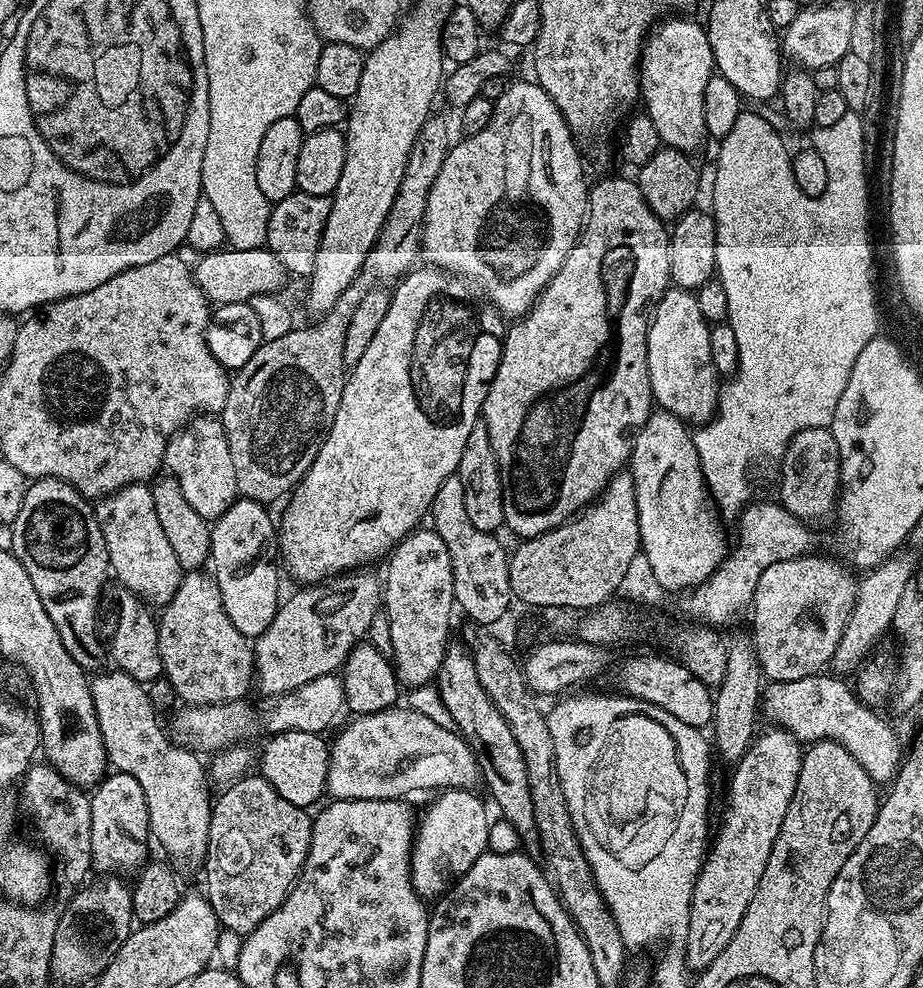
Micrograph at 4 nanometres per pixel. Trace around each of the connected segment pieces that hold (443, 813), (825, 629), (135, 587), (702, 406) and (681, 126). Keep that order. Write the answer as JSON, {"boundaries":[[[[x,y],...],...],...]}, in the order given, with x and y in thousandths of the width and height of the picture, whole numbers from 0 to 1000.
{"boundaries":[[[[488,798],[476,803],[477,806],[464,819],[459,826],[454,827],[451,836],[451,845],[446,851],[446,871],[444,872],[444,885],[446,886],[446,896],[449,901],[457,909],[476,909],[498,890],[523,862],[530,861],[528,854],[529,835],[531,825],[524,819],[524,814],[516,804],[510,801],[503,801],[499,798]]],[[[868,561],[850,567],[837,567],[829,570],[824,574],[828,576],[824,579],[822,576],[818,584],[813,608],[815,614],[813,647],[815,653],[819,655],[823,679],[833,689],[863,688],[889,683],[900,673],[904,658],[908,658],[908,650],[912,646],[912,638],[917,638],[917,630],[923,624],[930,594],[928,584],[923,584],[924,576],[915,573],[909,566],[896,567],[893,563],[884,562]]],[[[156,488],[139,490],[112,503],[103,511],[102,517],[104,527],[108,529],[108,535],[115,545],[120,582],[125,586],[127,583],[134,590],[131,592],[153,607],[171,611],[169,613],[182,611],[193,597],[197,576],[171,529],[171,516],[167,516],[164,493]]],[[[728,289],[711,305],[702,330],[702,373],[707,406],[718,416],[730,419],[746,431],[766,429],[776,420],[782,385],[774,370],[774,362],[769,362],[769,326],[761,322],[761,314],[756,314],[753,295]]],[[[745,18],[720,19],[703,32],[693,55],[693,96],[697,112],[709,123],[716,147],[754,156],[768,141],[761,99],[765,83],[774,75],[774,62],[766,27],[759,21],[741,19]]]]}

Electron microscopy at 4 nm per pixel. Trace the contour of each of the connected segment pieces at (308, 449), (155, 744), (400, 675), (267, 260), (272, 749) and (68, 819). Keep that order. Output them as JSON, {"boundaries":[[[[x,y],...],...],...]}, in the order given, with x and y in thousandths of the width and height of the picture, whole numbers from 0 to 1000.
{"boundaries":[[[[466,119],[457,128],[444,152],[444,160],[440,164],[440,176],[427,200],[427,209],[423,209],[423,217],[401,257],[397,257],[397,265],[392,265],[392,273],[388,273],[384,285],[375,289],[366,306],[362,306],[359,314],[343,323],[340,326],[342,328],[336,332],[317,330],[314,338],[306,338],[306,342],[287,344],[280,354],[275,354],[267,370],[255,373],[247,390],[245,411],[236,422],[244,431],[250,467],[254,468],[254,477],[257,480],[257,496],[263,505],[278,506],[281,510],[290,512],[294,511],[294,506],[299,506],[302,502],[311,503],[324,490],[325,483],[332,480],[345,455],[349,455],[349,447],[353,447],[353,439],[362,427],[362,419],[366,419],[366,407],[371,407],[371,395],[375,384],[372,350],[384,314],[391,309],[392,302],[397,302],[399,296],[406,295],[413,289],[428,288],[434,280],[452,270],[457,259],[462,204],[470,188],[470,180],[475,180],[475,172],[479,172],[479,164],[488,149],[485,130],[479,122],[472,120]]],[[[129,678],[109,679],[107,682],[101,683],[98,688],[98,695],[100,697],[100,705],[102,706],[102,723],[106,727],[106,739],[111,739],[111,751],[113,752],[113,764],[116,772],[120,774],[125,780],[135,781],[141,783],[150,791],[150,796],[154,796],[154,804],[158,804],[158,820],[160,821],[160,841],[167,847],[171,853],[178,857],[177,865],[181,867],[183,871],[192,880],[197,879],[212,879],[216,880],[221,873],[221,865],[225,863],[225,841],[228,840],[228,824],[230,823],[230,815],[232,813],[231,803],[225,803],[228,799],[228,785],[223,780],[223,773],[216,769],[218,766],[213,764],[211,760],[203,761],[199,757],[194,757],[191,753],[185,753],[182,750],[182,745],[178,742],[178,737],[173,734],[173,729],[169,726],[169,717],[165,714],[165,709],[160,705],[161,697],[157,693],[151,692],[145,686],[141,686],[141,682]]],[[[456,532],[434,547],[428,555],[425,556],[423,562],[419,564],[418,570],[420,570],[420,584],[415,584],[414,587],[414,618],[421,626],[424,651],[426,654],[426,662],[424,664],[424,670],[426,676],[429,677],[429,687],[433,689],[434,693],[439,697],[442,696],[455,696],[458,692],[464,692],[473,687],[477,675],[481,669],[481,663],[485,657],[488,651],[488,645],[485,645],[485,639],[490,636],[490,615],[492,619],[492,612],[494,611],[494,602],[492,601],[492,577],[490,576],[490,570],[488,569],[488,561],[483,557],[483,549],[479,549],[479,545],[472,539],[472,535],[467,532]]],[[[288,249],[275,253],[233,252],[220,256],[209,270],[209,279],[224,303],[234,310],[270,307],[276,300],[302,297],[312,282],[308,266]]],[[[300,741],[291,744],[286,758],[280,761],[281,784],[286,785],[288,791],[293,791],[293,796],[297,796],[297,800],[301,800],[301,804],[306,804],[306,808],[310,808],[310,812],[319,812],[319,816],[330,820],[337,819],[337,814],[346,815],[348,813],[347,805],[350,807],[353,802],[358,756],[356,750],[354,748],[351,750],[351,747],[345,741]]],[[[36,771],[30,780],[24,786],[26,794],[26,818],[30,821],[30,826],[35,829],[35,834],[39,837],[39,842],[43,845],[43,850],[56,861],[56,866],[61,869],[59,878],[59,895],[69,909],[77,908],[96,890],[95,883],[101,882],[100,861],[98,860],[98,816],[100,815],[99,805],[92,799],[77,794],[63,779],[59,779],[51,771]]]]}

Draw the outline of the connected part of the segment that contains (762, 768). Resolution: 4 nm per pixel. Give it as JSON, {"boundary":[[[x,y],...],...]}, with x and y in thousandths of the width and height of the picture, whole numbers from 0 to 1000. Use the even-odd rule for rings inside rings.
{"boundary":[[[836,735],[833,738],[816,748],[806,766],[792,778],[789,819],[758,876],[741,954],[741,975],[750,982],[769,978],[769,974],[787,962],[787,953],[795,949],[795,941],[800,941],[800,933],[804,933],[804,925],[808,925],[808,917],[813,917],[821,893],[826,893],[826,881],[830,881],[847,828],[852,828],[852,816],[856,816],[856,808],[860,808],[865,796],[868,750],[848,737]]]}

